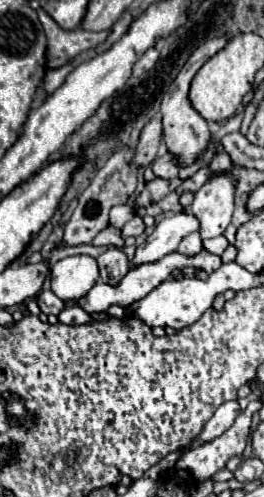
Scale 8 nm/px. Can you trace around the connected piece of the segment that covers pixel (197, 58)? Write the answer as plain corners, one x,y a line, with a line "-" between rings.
221,35
221,39
207,39
203,45
197,47
197,51
193,51
193,55
187,59
185,67
179,71
177,79
171,83
169,91
163,95
163,101
161,101
161,113
163,113
163,137
165,137
165,143
167,143
167,149
177,155
179,163
183,167
191,165
195,161
195,157
207,147
209,143
209,127
207,127
207,121
193,109
191,101
189,101
189,87
191,87
191,81
195,77
195,73
203,67
203,63
207,59
211,59
217,51
221,51
229,41
229,35

